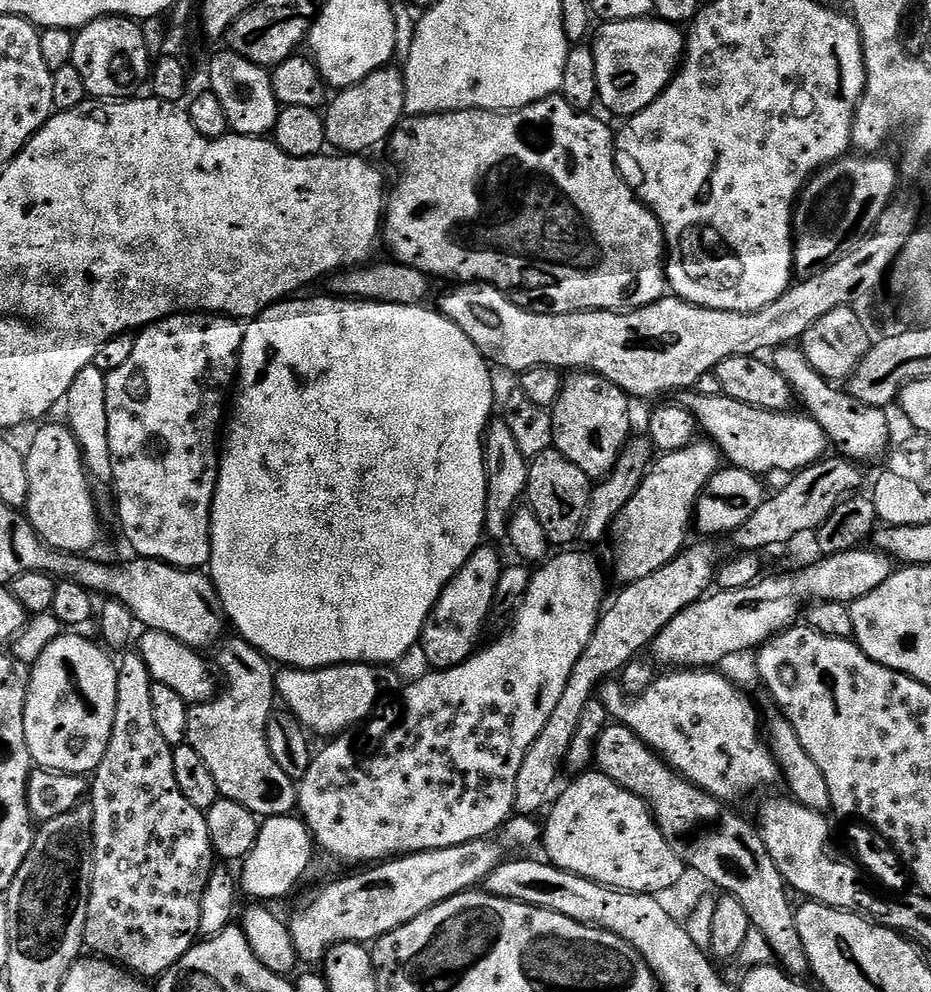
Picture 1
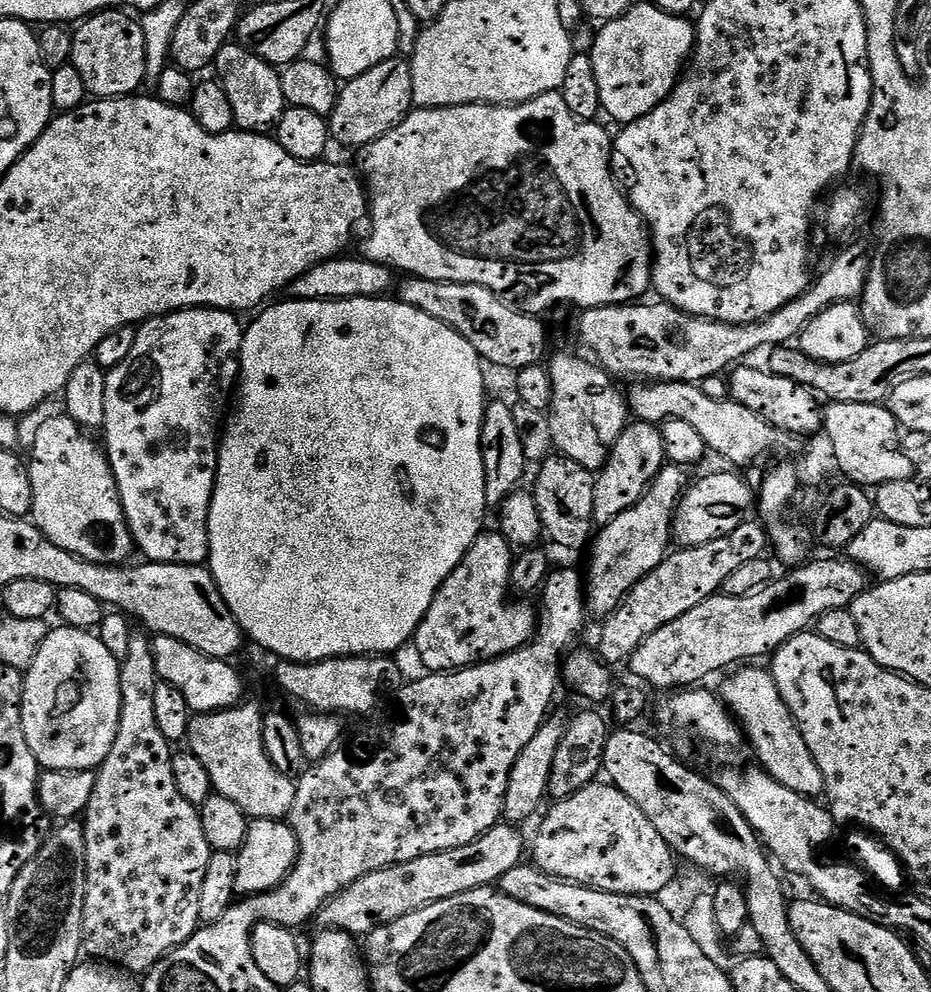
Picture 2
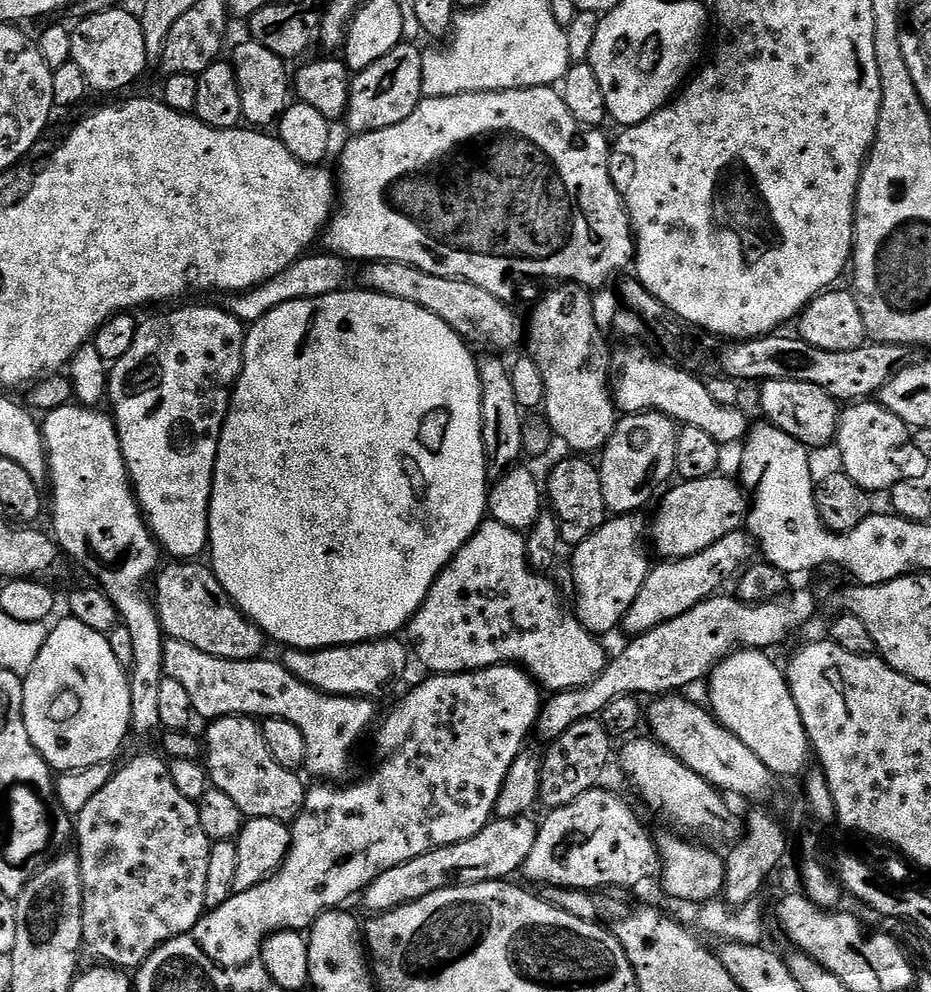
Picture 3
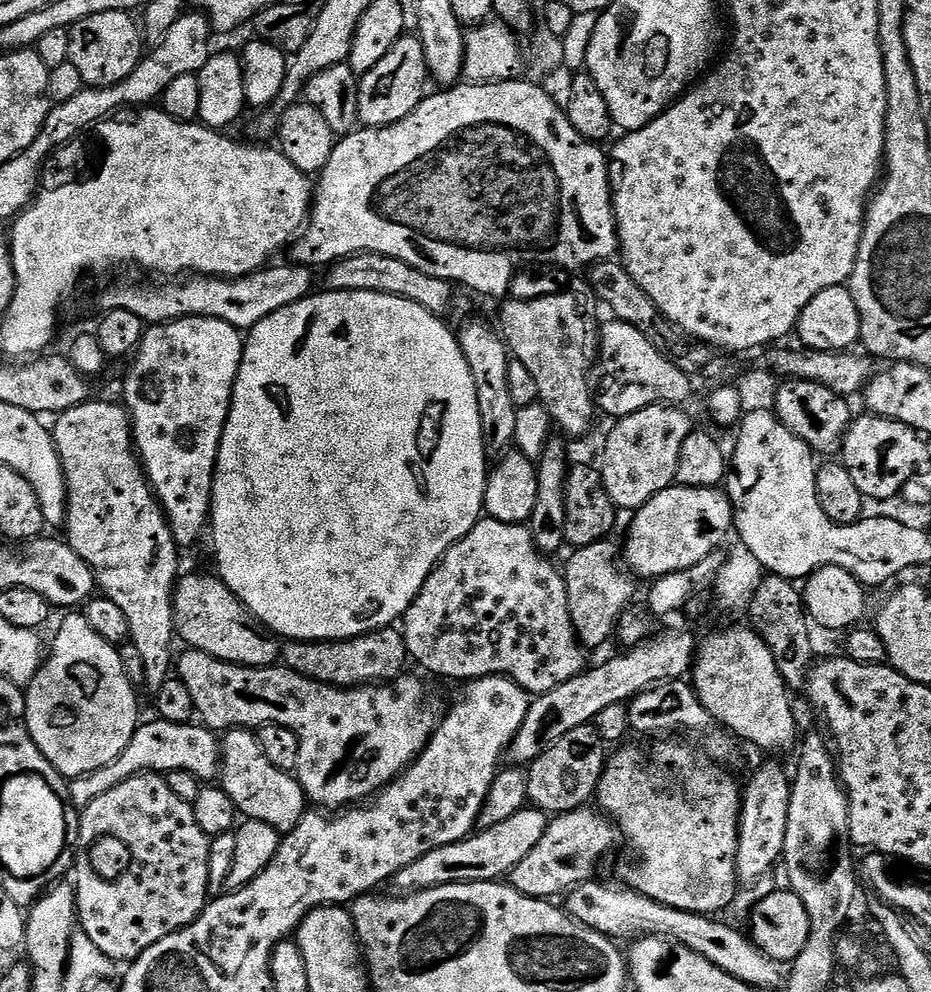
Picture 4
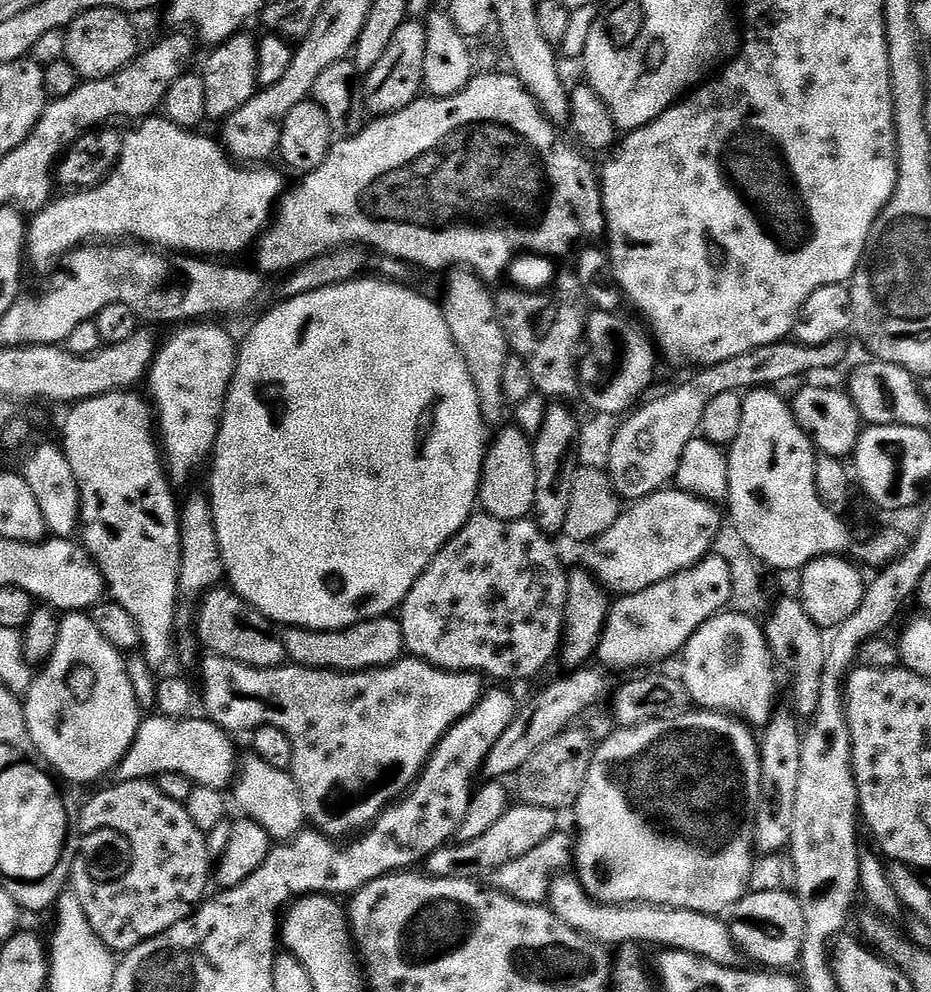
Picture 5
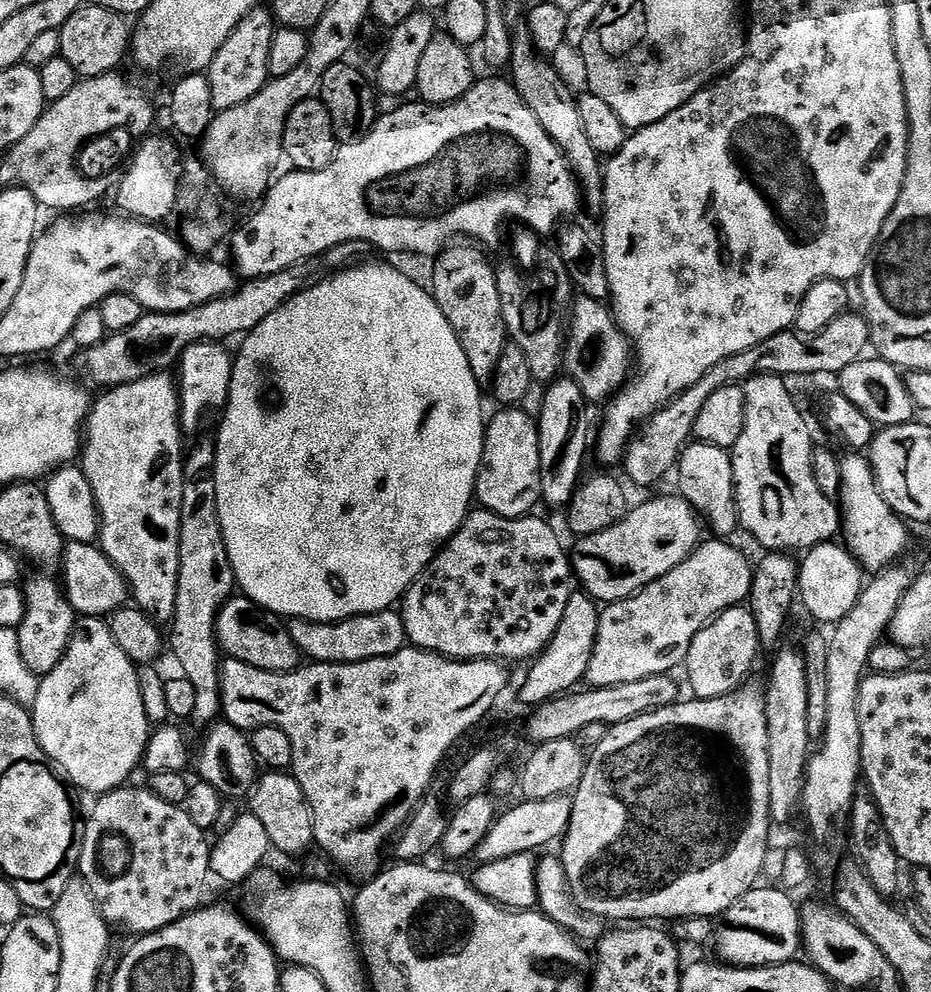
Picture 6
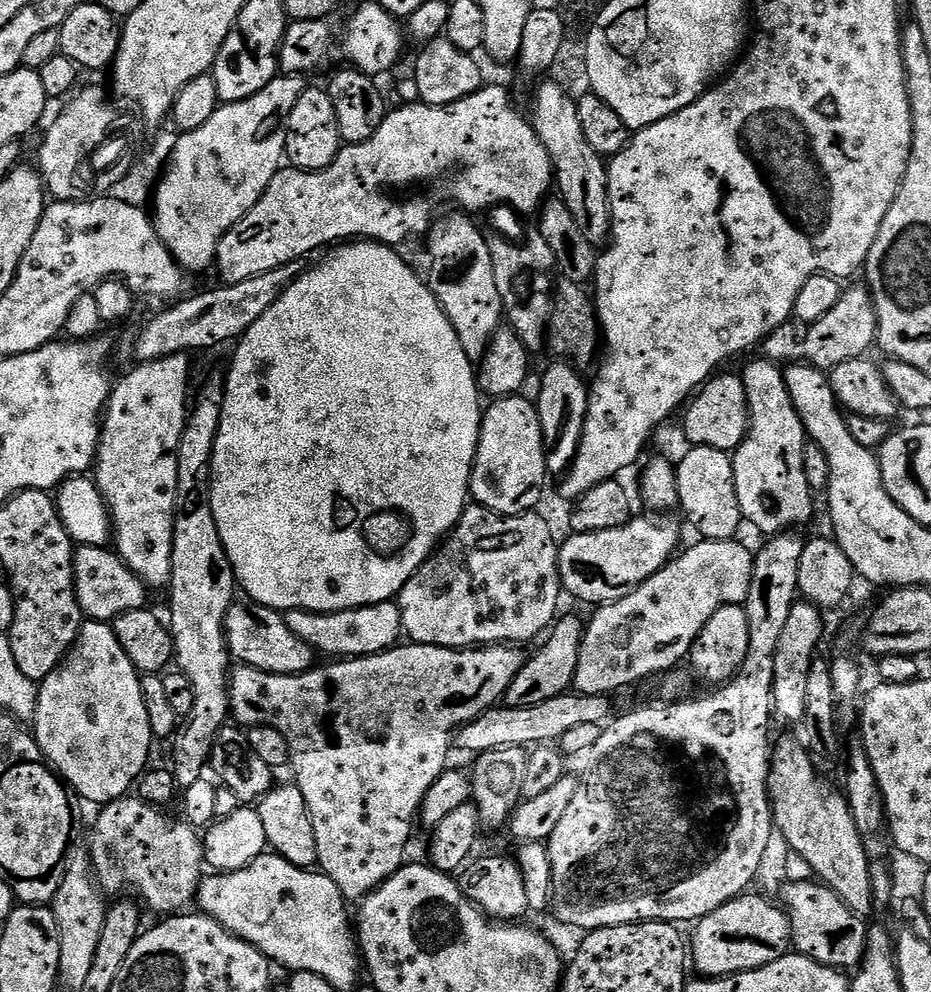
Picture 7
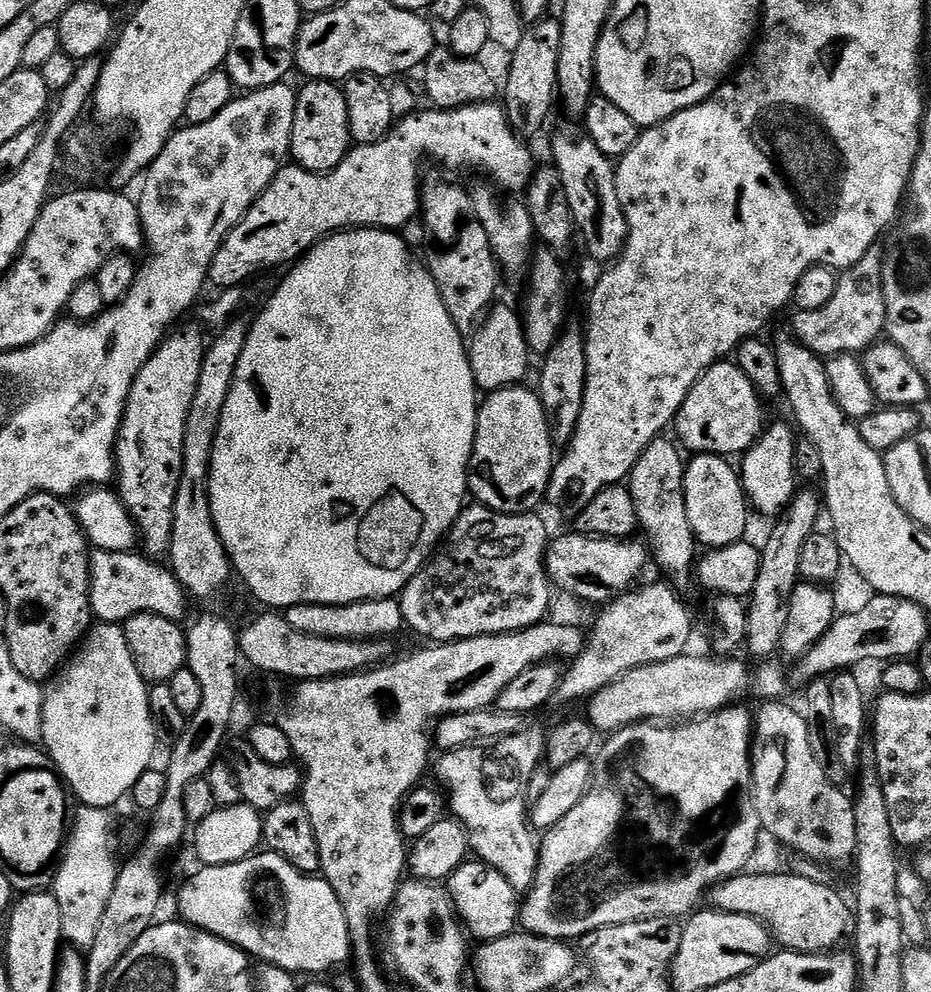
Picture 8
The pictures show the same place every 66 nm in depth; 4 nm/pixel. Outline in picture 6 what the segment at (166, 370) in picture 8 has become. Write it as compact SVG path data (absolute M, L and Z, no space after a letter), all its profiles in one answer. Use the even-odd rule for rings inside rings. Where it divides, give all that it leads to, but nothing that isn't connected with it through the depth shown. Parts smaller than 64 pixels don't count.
M167 371L158 372L155 376L147 376L142 378L138 382L130 382L129 384L123 384L117 388L107 389L103 394L97 395L95 397L94 403L91 405L90 411L88 413L88 418L86 421L86 431L82 436L82 467L84 474L90 486L92 487L92 493L94 494L94 502L96 503L96 513L100 516L100 534L98 537L98 547L101 552L106 554L106 558L115 566L118 571L123 574L124 581L128 584L128 591L130 593L131 599L134 601L135 607L141 608L144 615L151 618L157 625L168 626L172 623L172 615L174 614L174 602L178 598L178 546L180 545L180 527L182 526L182 486L184 485L184 456L182 455L182 448L180 452L180 436L182 437L182 429L180 427L180 394L178 391L178 384L175 379L172 380L168 377L169 373Z

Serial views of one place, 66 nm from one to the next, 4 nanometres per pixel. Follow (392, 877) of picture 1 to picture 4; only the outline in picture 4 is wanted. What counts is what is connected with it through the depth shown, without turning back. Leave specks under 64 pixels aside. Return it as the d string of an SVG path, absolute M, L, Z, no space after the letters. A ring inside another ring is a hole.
M525 806L514 818L506 818L506 822L498 822L498 826L477 831L464 840L454 842L450 846L442 846L438 850L430 850L418 862L410 862L410 866L402 866L394 877L401 893L421 892L427 888L437 888L443 884L473 884L476 880L499 881L507 877L542 842L542 834L546 834L550 816L538 808Z

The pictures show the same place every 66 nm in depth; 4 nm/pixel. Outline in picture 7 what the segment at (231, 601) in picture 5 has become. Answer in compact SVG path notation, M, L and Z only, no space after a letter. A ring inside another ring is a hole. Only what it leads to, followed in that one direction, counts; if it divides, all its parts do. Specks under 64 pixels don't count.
M251 602L233 603L224 619L224 633L228 643L228 655L237 665L257 668L270 674L297 676L309 672L317 663L318 654L302 638L296 637L286 626L283 615L275 608L267 608Z

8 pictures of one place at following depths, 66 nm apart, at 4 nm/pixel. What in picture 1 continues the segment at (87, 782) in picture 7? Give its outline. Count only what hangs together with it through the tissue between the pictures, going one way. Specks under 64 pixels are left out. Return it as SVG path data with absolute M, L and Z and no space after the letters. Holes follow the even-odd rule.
M61 634L31 665L26 694L24 725L26 746L32 755L33 765L50 772L95 773L106 754L110 734L114 730L114 710L118 698L117 665L99 643L91 644L84 634Z

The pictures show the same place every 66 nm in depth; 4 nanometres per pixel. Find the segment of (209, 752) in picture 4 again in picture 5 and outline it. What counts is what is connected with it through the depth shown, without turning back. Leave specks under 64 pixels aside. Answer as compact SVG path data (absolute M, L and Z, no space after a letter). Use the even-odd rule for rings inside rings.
M148 714L138 726L138 734L126 750L122 762L114 769L119 782L135 780L155 781L162 774L186 774L193 785L201 784L210 790L224 792L237 779L238 760L233 737L207 718L166 718L159 714Z

